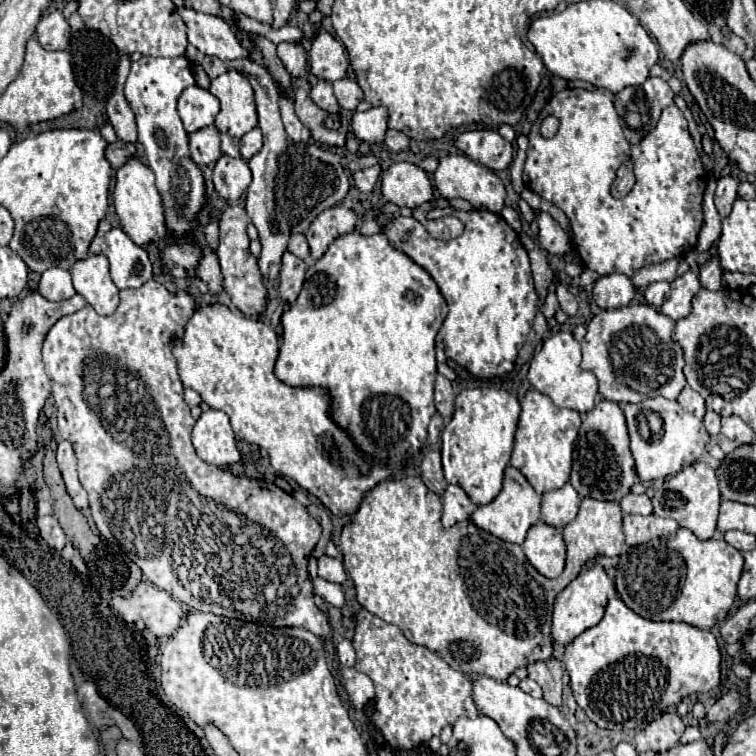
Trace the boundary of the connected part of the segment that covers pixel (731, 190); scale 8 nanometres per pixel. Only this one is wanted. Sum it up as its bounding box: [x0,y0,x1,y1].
[716,177,738,217]

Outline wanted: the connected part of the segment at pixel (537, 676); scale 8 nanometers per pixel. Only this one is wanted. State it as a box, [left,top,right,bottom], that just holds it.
[526,659,564,707]

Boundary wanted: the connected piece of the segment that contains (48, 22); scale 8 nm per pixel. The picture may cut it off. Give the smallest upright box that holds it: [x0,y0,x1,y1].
[36,9,70,49]

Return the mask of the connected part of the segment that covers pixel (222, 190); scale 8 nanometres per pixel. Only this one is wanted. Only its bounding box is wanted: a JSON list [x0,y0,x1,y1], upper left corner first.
[214,155,252,201]

